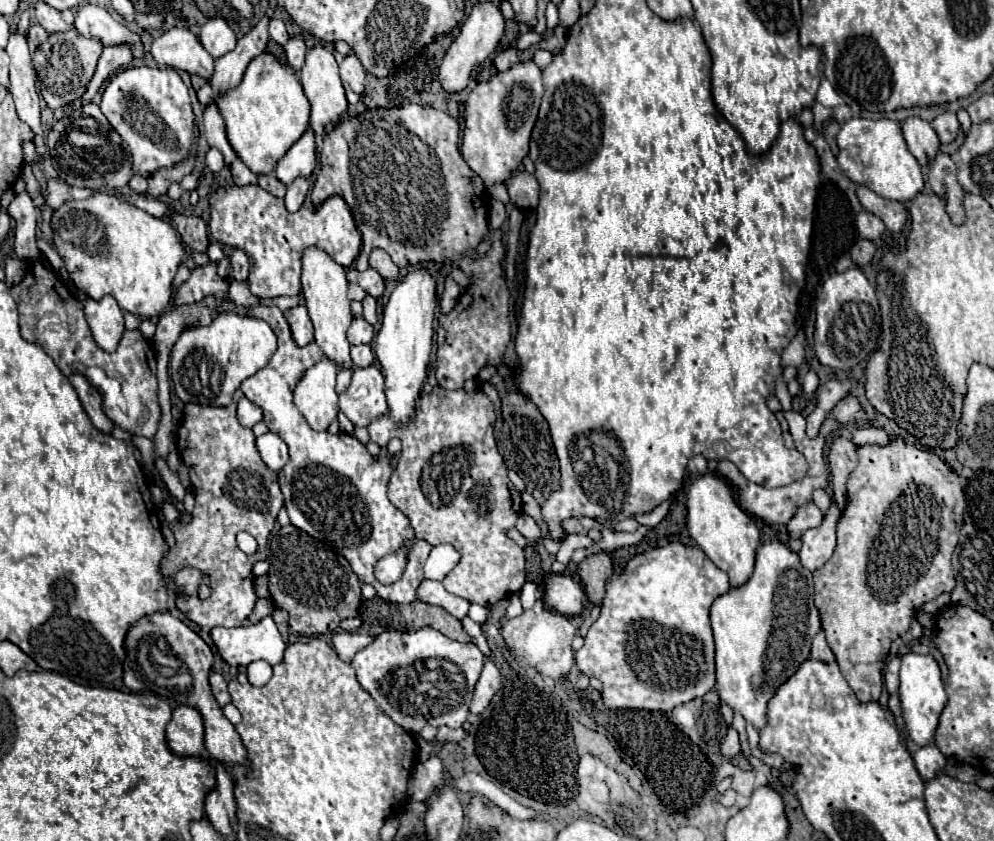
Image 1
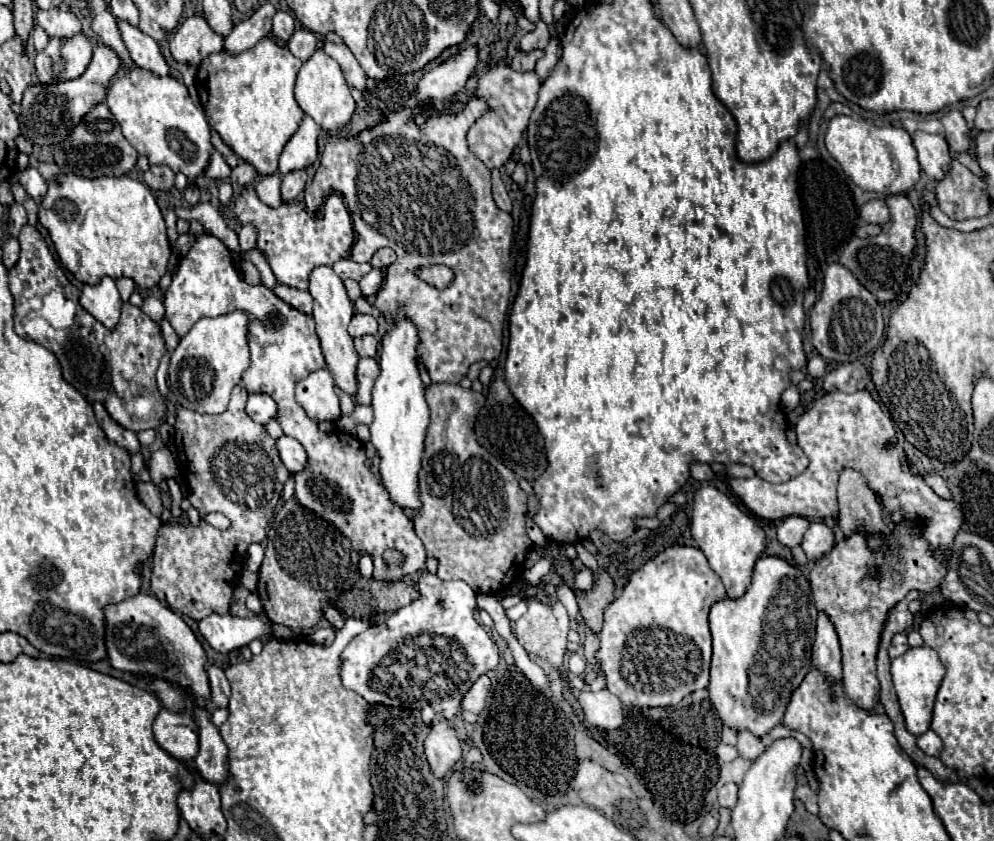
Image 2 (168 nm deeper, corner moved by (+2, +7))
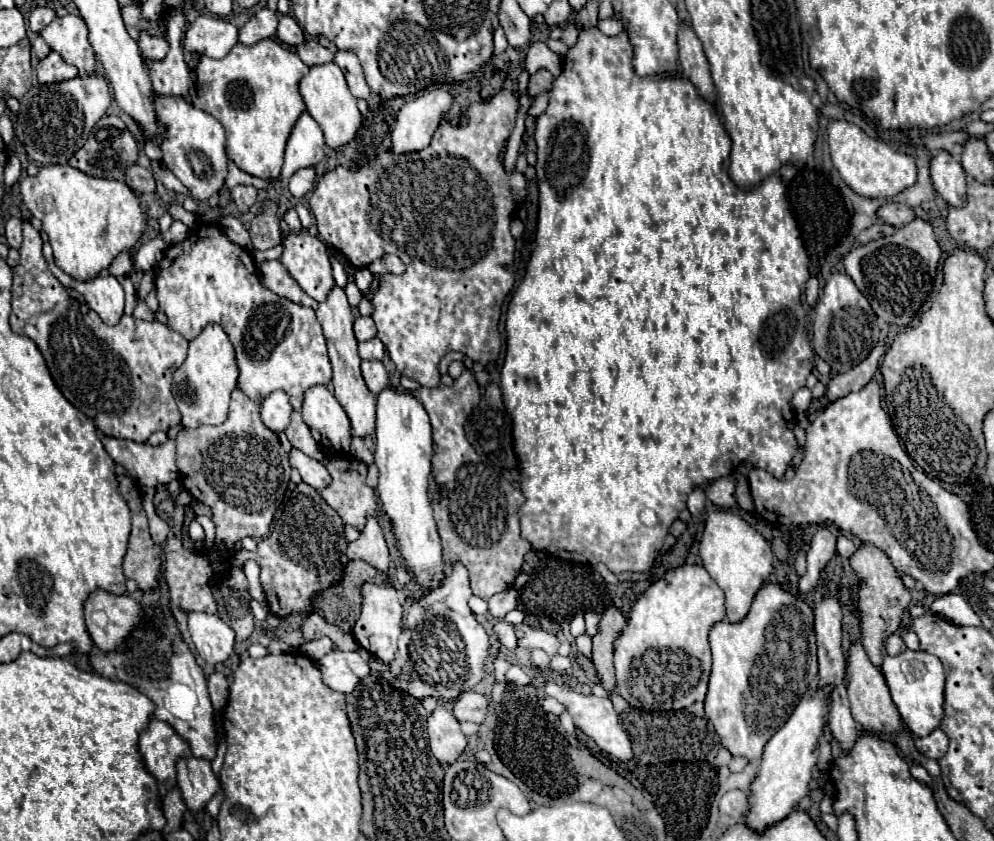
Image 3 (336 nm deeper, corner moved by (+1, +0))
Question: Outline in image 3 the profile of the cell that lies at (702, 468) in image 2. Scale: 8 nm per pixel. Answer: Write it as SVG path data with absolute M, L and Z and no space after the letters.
M720 477L716 481L712 481L708 487L706 487L706 497L718 505L718 507L732 507L736 503L734 499L734 479L732 477Z

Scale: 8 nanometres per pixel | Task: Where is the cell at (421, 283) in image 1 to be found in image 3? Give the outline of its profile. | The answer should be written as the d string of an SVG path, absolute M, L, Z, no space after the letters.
M386 387L376 397L376 451L374 463L380 469L378 495L384 513L392 519L392 529L402 557L416 575L416 583L434 589L442 581L442 547L426 495L430 457L432 457L432 425L422 403L412 393L398 393Z

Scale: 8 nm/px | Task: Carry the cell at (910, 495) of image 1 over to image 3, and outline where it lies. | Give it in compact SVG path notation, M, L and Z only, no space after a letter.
M852 641L850 649L848 649L846 675L848 675L848 701L850 701L854 721L872 733L896 733L896 731L900 731L900 727L902 727L900 713L890 697L888 685L886 685L882 673L870 663L868 655L864 653L862 643L858 643L858 641Z

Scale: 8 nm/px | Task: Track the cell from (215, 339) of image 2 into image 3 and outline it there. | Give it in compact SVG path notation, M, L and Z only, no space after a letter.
M216 323L206 325L202 333L194 341L190 341L188 357L172 379L172 395L182 413L182 425L184 427L222 425L228 417L230 393L238 385L238 375L240 371L230 337Z

